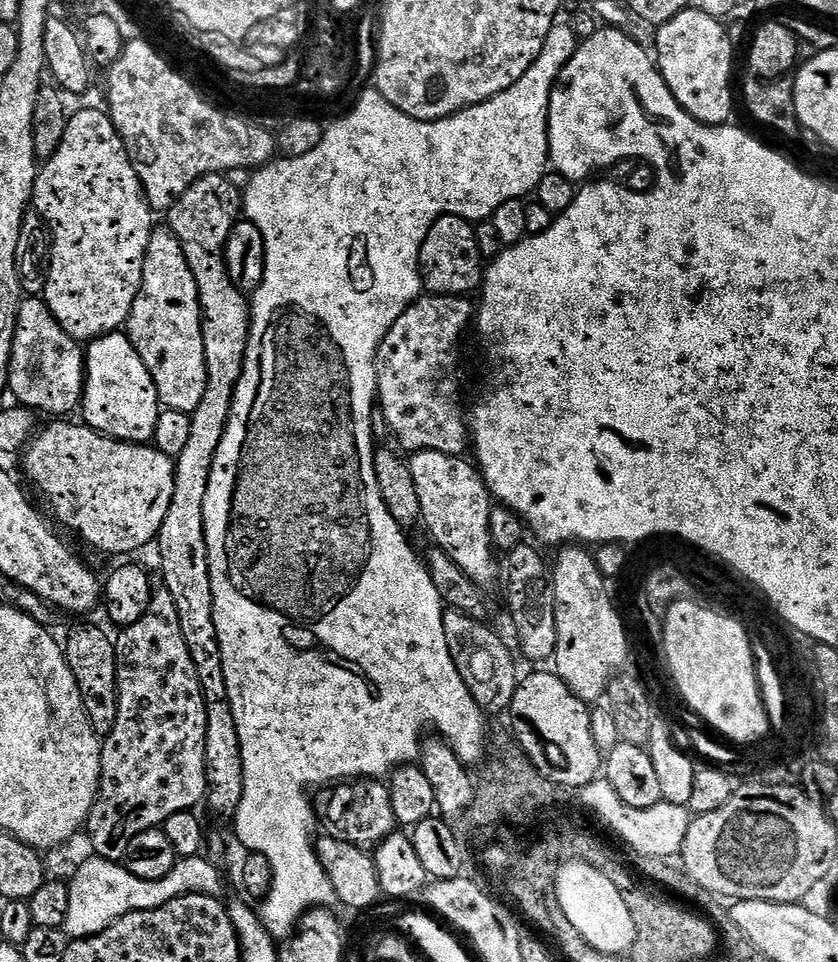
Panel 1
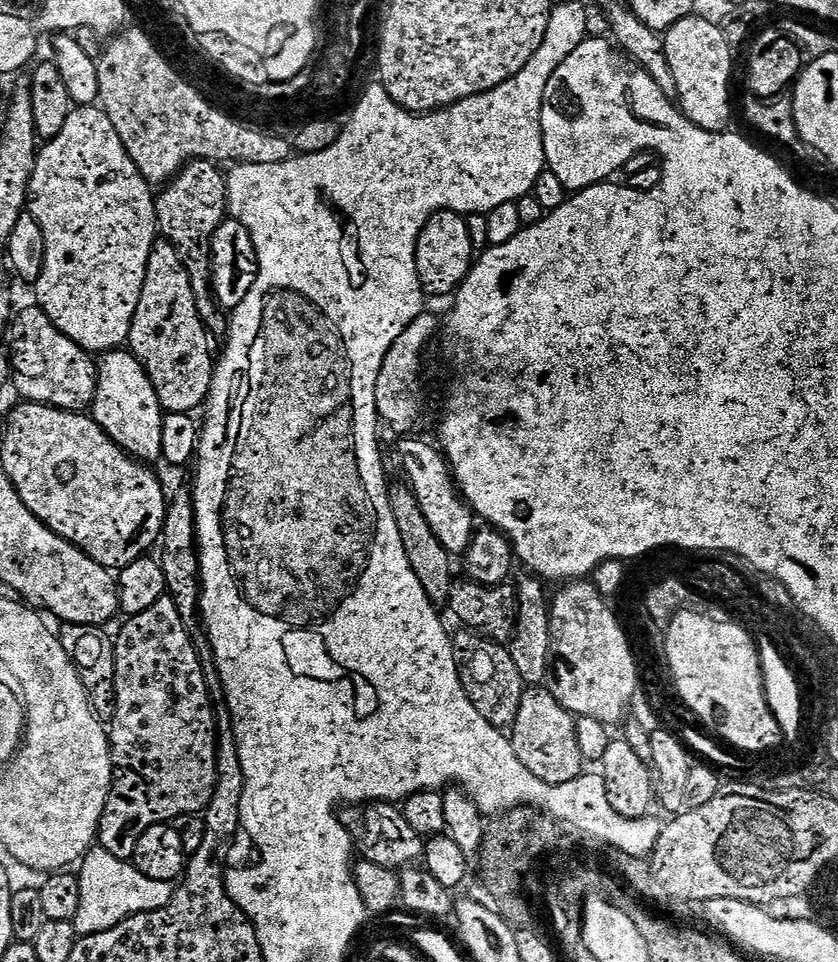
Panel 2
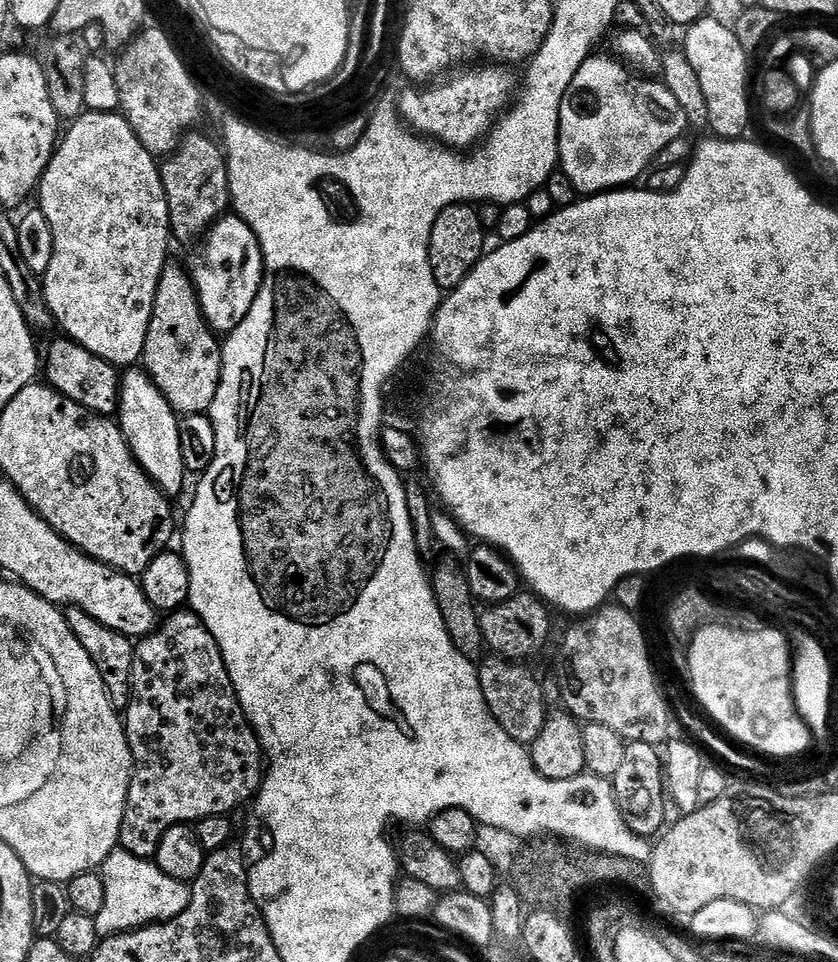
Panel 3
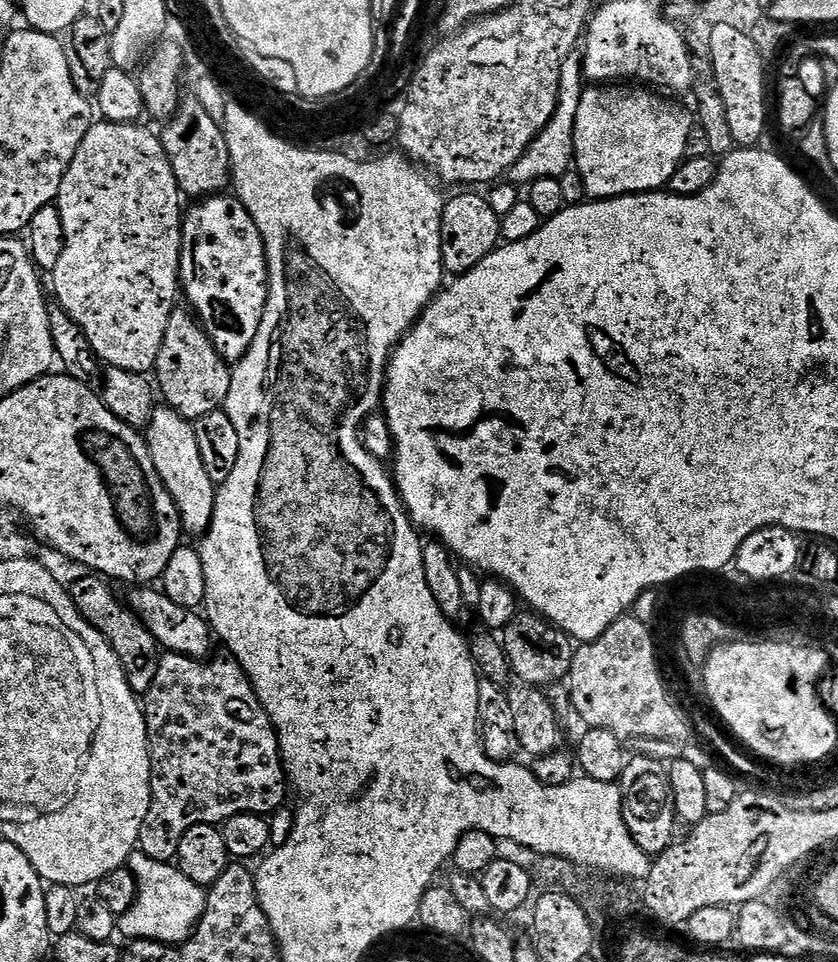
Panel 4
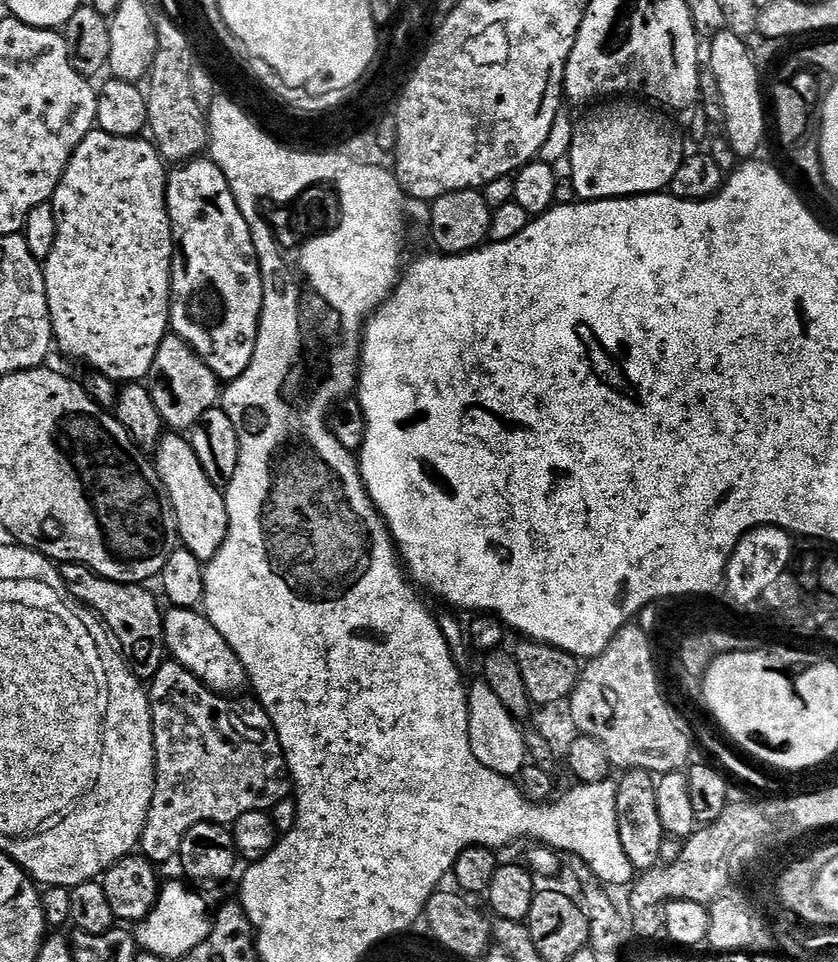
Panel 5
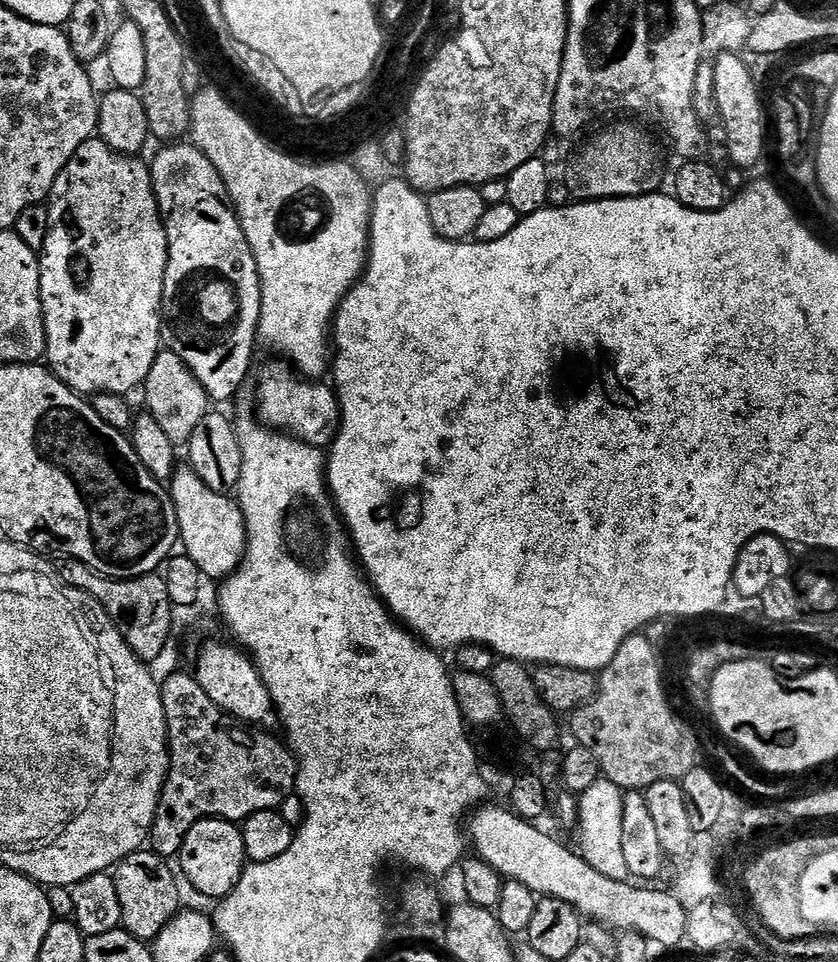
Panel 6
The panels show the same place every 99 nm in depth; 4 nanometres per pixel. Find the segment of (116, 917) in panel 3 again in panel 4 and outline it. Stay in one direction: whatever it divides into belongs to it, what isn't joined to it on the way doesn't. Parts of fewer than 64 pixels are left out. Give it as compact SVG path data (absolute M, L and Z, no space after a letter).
M141 854L131 861L130 871L135 877L135 900L119 917L119 935L121 932L124 936L132 936L128 938L133 941L150 940L169 946L187 940L204 912L205 889L171 863L149 860Z

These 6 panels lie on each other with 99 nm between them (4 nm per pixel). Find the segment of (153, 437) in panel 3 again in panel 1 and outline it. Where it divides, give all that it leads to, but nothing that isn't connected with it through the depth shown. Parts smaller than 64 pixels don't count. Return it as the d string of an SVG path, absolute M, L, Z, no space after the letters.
M123 331L99 336L86 348L84 362L83 423L101 436L130 444L148 444L155 434L155 426L162 405L160 395L150 378L150 370L142 362L138 350Z

